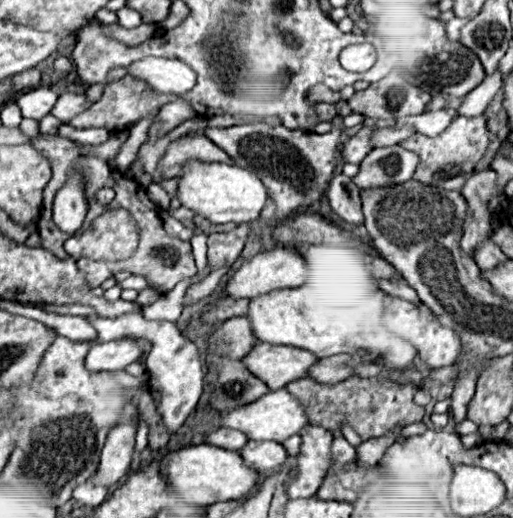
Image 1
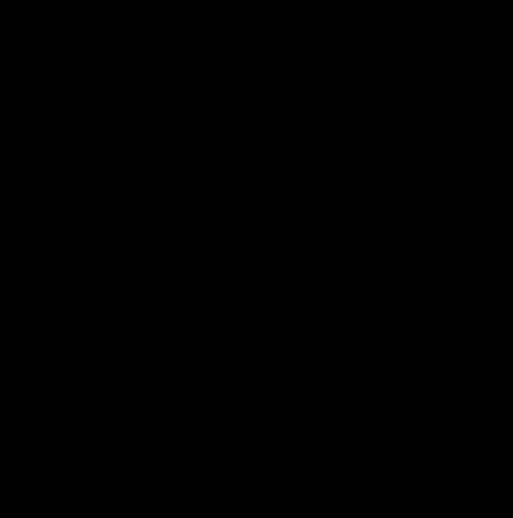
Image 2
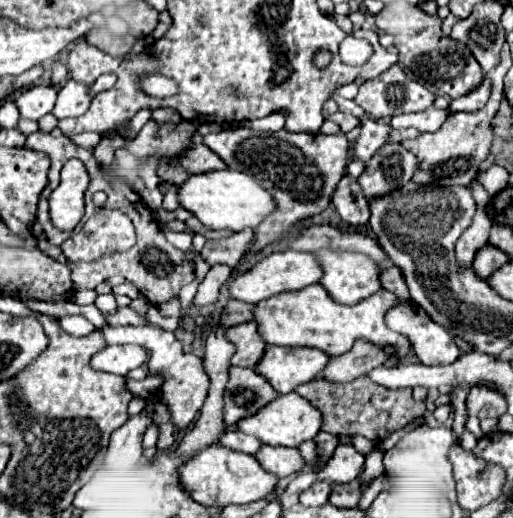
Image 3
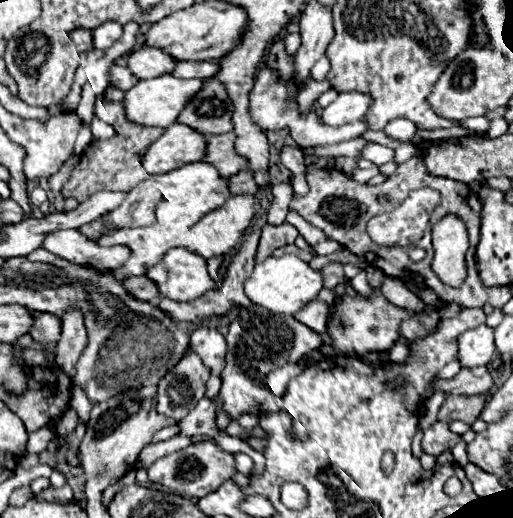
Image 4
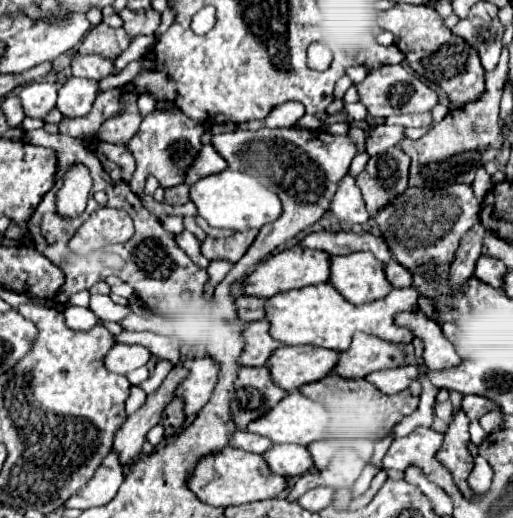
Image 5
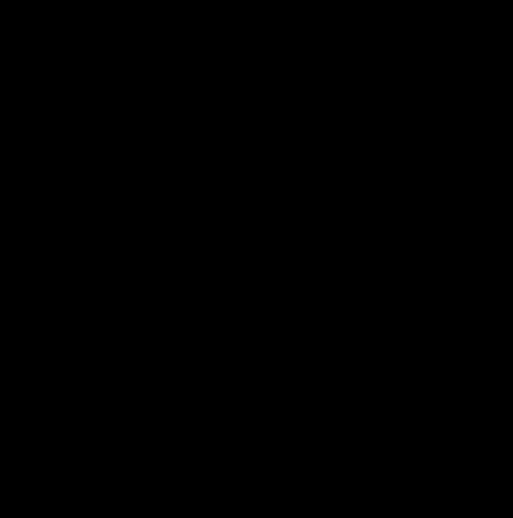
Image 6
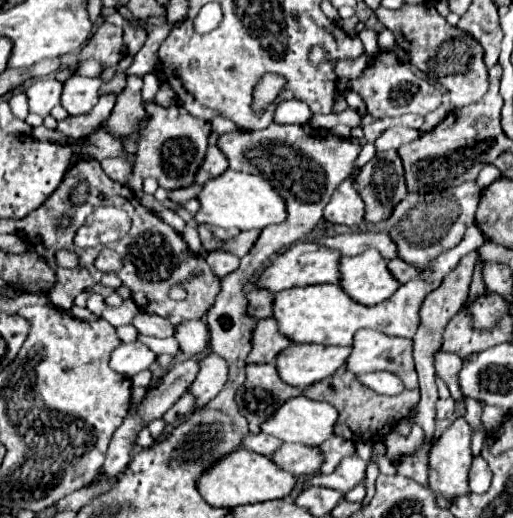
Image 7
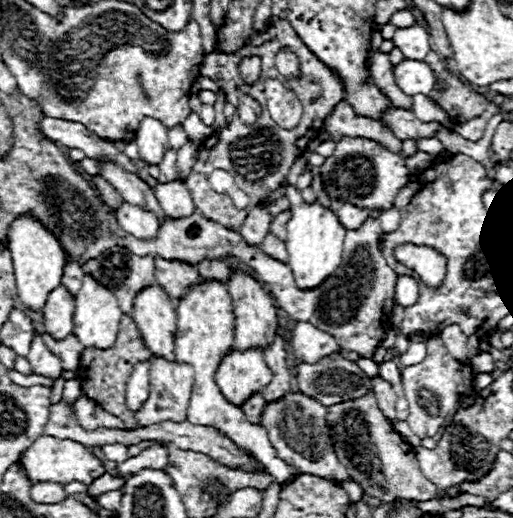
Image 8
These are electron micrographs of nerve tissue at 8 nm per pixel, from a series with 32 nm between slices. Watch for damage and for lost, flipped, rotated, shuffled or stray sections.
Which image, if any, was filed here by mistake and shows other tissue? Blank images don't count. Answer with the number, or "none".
none

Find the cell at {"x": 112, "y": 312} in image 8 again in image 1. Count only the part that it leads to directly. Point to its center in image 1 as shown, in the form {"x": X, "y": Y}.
{"x": 273, "y": 417}

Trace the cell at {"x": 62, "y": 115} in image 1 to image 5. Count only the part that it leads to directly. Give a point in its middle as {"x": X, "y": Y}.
{"x": 76, "y": 98}

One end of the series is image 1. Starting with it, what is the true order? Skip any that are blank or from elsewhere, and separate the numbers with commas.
1, 3, 4, 5, 7, 8

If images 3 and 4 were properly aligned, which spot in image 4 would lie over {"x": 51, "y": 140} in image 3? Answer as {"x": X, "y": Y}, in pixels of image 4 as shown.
{"x": 487, "y": 298}

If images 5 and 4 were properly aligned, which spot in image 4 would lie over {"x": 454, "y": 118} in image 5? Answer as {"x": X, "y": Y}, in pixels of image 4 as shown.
{"x": 125, "y": 466}

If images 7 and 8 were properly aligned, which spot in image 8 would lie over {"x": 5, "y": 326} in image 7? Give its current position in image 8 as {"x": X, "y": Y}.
{"x": 179, "y": 10}

